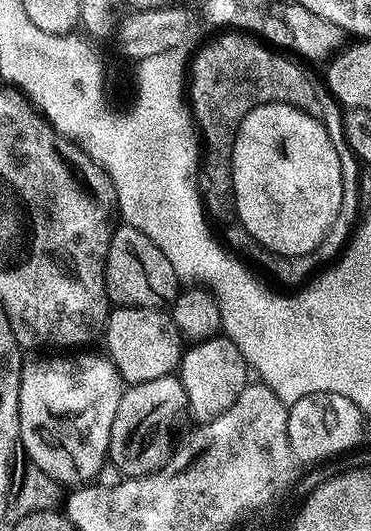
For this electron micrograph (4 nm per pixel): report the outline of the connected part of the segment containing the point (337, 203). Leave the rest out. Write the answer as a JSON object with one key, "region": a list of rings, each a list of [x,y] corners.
{"region":[[[267,103],[255,107],[243,119],[233,148],[233,207],[236,220],[258,241],[262,250],[284,257],[307,255],[323,243],[331,223],[343,203],[343,179],[339,155],[331,147],[331,139],[324,125],[316,117],[296,109],[293,105]]]}

